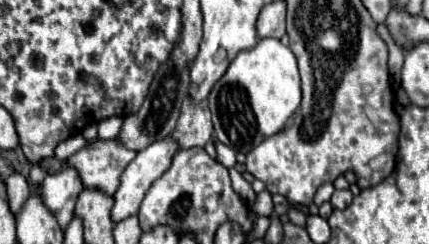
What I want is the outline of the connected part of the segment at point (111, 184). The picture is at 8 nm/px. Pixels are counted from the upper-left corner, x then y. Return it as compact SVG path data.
M95 139L75 155L71 155L67 161L57 161L55 157L43 159L43 167L53 173L61 169L63 165L71 165L79 171L81 181L85 187L95 187L105 191L107 195L113 195L119 187L119 179L125 171L125 167L135 159L135 151L123 147L119 139L101 141Z

